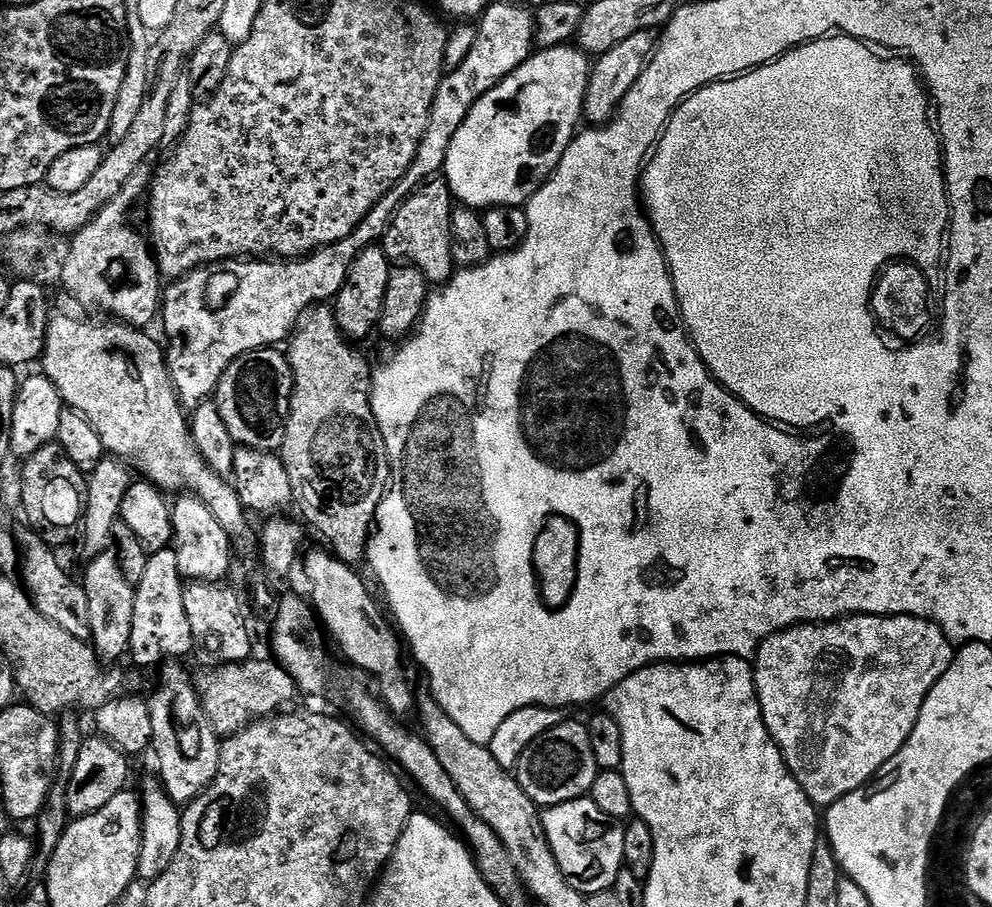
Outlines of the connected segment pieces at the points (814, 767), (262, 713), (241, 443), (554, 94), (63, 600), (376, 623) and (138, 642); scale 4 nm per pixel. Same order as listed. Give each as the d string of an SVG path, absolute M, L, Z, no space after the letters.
M845 616L839 620L829 620L826 624L797 624L795 628L775 632L770 638L761 642L754 657L754 671L762 718L766 722L772 741L780 747L786 766L813 804L827 806L846 798L846 794L864 787L879 768L890 762L890 758L894 758L898 750L902 750L906 738L910 738L914 730L914 722L918 722L922 702L930 694L938 678L946 674L946 670L952 664L953 655L953 641L949 640L947 634L938 625L924 619L923 616Z
M249 658L240 664L227 664L221 668L210 668L201 671L200 677L195 677L194 687L200 693L200 704L204 708L210 726L221 738L233 736L235 732L241 732L248 724L252 724L256 720L262 720L265 716L275 716L283 713L289 706L295 705L292 703L295 702L296 696L298 697L298 689L294 678L290 678L288 671L277 664L275 659L256 659Z
M276 346L250 350L232 360L218 382L214 401L236 446L259 452L280 451L292 409L292 387L296 385L287 355L280 351Z
M561 46L559 48L536 50L525 60L522 66L518 66L518 70L514 70L502 83L498 86L494 86L494 90L490 90L482 98L478 98L478 102L472 107L470 114L466 114L466 122L462 122L462 126L458 126L458 134L454 134L454 142L450 142L448 153L446 154L446 162L444 163L442 176L443 179L448 181L448 189L451 190L453 197L455 197L463 207L475 208L477 210L518 208L527 205L528 199L530 199L540 188L540 185L555 172L558 162L562 158L562 154L571 146L574 137L577 135L578 127L576 128L576 123L581 123L582 120L584 95L586 94L586 86L588 85L589 71L589 57L581 52L579 47Z
M31 530L19 533L18 548L22 553L22 572L24 580L22 587L28 593L34 606L42 614L42 618L50 618L54 626L66 630L66 634L74 634L74 638L91 641L90 606L86 602L86 590L83 583L72 581L72 576L60 565L60 560L55 556L53 549L47 542Z
M323 551L303 557L304 576L312 587L310 604L323 631L330 640L332 635L333 642L344 651L343 659L351 667L360 668L371 677L386 707L397 718L407 717L407 712L411 713L416 707L416 688L408 681L408 672L404 669L404 656L400 653L402 640L397 629L390 623L385 609L376 605L371 590L356 573L357 569L337 560L331 551Z
M169 546L151 553L146 562L142 582L134 587L134 626L130 630L130 660L140 668L152 668L174 662L193 651L190 618L184 601L185 579L178 570L175 547Z

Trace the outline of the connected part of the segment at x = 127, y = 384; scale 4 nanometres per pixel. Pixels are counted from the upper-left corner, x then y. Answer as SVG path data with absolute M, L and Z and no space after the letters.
M53 315L48 322L48 337L44 343L43 375L54 382L65 405L78 410L78 414L82 414L82 418L86 418L86 422L94 426L109 457L131 466L137 473L140 471L147 483L155 484L165 493L198 497L206 502L206 506L210 506L210 514L218 518L218 522L228 531L233 541L246 539L249 513L242 506L235 487L225 477L215 473L199 453L192 437L189 417L176 396L175 386L172 385L165 349L161 345L159 348L147 336L147 331L134 328L131 324L104 323L108 324L95 324L92 320L79 320L76 316Z

